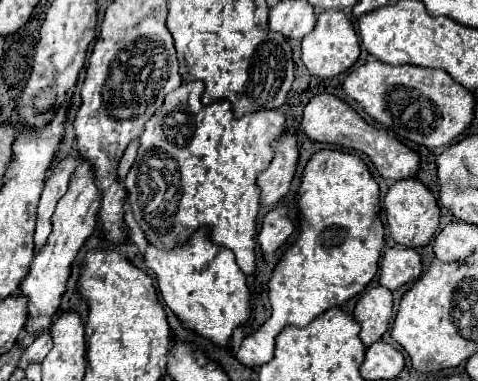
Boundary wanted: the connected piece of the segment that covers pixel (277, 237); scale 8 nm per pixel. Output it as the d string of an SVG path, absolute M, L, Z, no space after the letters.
M273 209L263 219L263 229L259 233L261 249L273 253L277 247L285 243L285 239L293 233L293 223L287 219L285 209Z

